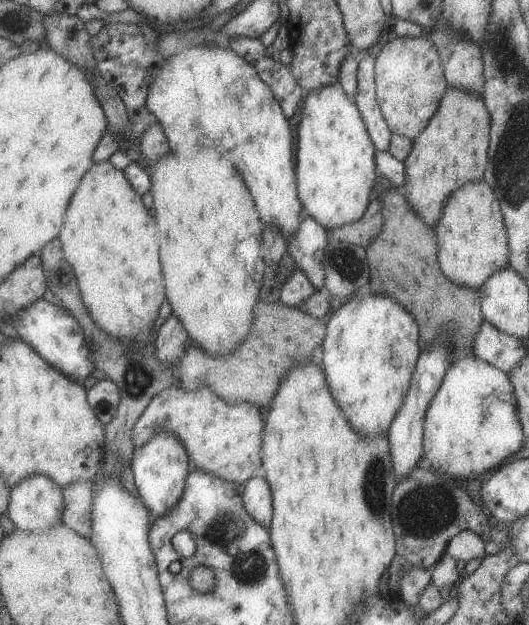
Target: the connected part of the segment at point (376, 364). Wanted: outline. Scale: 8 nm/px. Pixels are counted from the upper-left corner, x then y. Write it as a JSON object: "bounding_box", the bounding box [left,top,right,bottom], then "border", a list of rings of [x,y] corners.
{"bounding_box":[321,291,420,436],"border":[[[371,291],[355,293],[347,303],[331,313],[324,325],[323,363],[321,365],[331,396],[343,411],[353,429],[363,436],[375,436],[387,433],[396,412],[404,403],[420,347],[420,330],[414,316],[394,298],[386,294],[373,294]]]}

